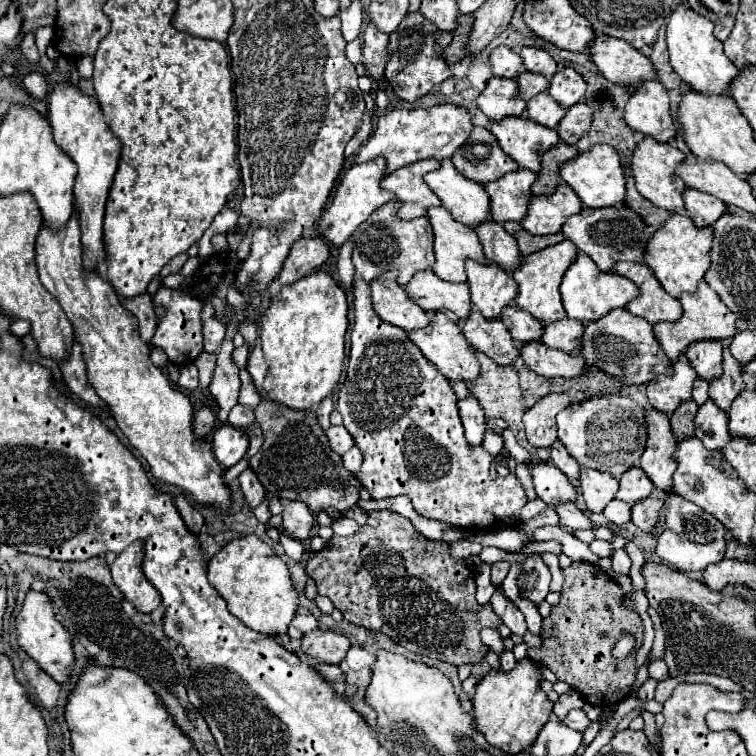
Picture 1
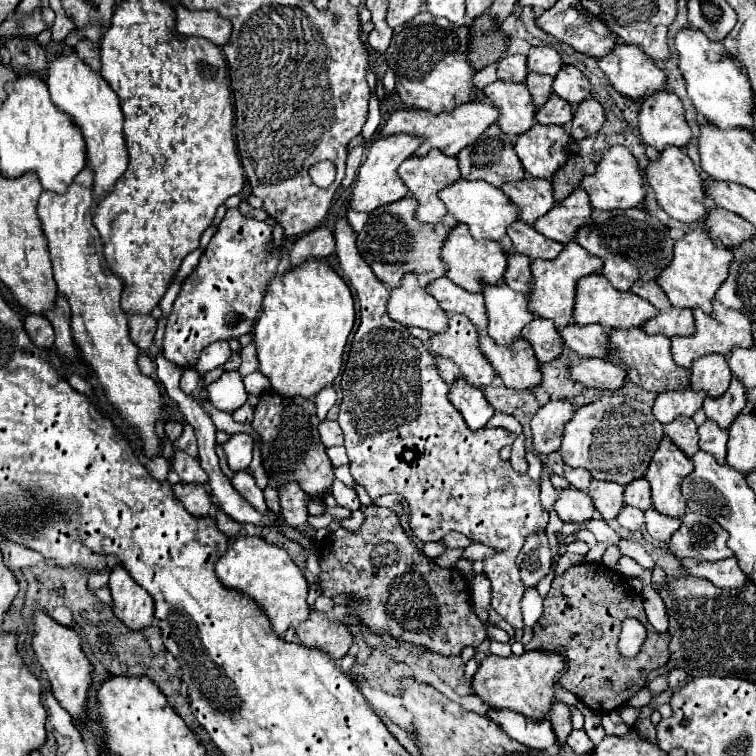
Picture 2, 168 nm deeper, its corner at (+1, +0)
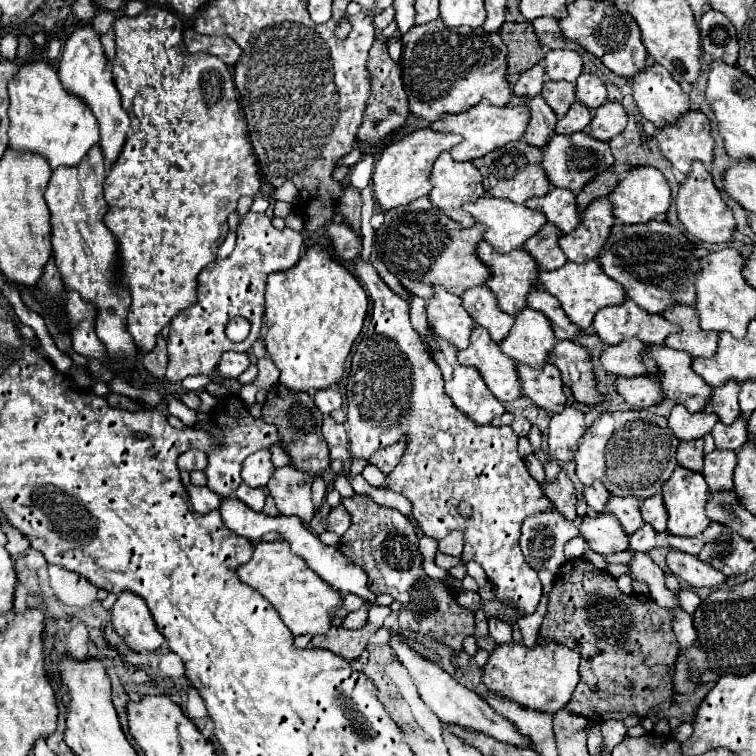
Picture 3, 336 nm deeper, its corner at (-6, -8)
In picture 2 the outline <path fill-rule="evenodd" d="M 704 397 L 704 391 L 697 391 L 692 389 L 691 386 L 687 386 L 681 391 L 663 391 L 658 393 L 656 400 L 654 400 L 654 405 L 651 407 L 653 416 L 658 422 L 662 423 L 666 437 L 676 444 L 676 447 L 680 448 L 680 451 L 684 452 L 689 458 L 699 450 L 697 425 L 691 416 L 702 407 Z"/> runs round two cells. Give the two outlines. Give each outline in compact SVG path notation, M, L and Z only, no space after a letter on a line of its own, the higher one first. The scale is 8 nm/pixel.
M687 386L681 391L658 393L652 408L653 416L662 425L672 422L678 416L691 417L703 405L705 393Z
M678 416L672 422L663 425L663 430L666 437L689 458L699 450L697 425L692 417Z

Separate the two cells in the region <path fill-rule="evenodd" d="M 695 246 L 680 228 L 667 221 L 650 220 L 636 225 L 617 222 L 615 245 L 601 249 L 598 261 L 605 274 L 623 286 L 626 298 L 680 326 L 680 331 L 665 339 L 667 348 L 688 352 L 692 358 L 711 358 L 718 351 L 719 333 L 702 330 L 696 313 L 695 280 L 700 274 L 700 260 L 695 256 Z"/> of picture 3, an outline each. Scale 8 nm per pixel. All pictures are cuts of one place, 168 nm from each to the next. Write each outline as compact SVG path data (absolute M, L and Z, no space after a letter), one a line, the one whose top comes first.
M650 220L647 224L622 225L617 222L615 226L615 245L611 248L601 249L598 261L609 278L623 286L626 298L630 298L637 306L644 308L651 314L661 314L677 305L696 306L695 280L700 274L700 260L695 256L695 244L680 230L659 220Z
M677 305L663 312L671 324L680 326L680 331L671 333L664 345L672 350L691 354L692 358L711 358L718 351L719 333L705 331L700 327L696 309L693 306Z

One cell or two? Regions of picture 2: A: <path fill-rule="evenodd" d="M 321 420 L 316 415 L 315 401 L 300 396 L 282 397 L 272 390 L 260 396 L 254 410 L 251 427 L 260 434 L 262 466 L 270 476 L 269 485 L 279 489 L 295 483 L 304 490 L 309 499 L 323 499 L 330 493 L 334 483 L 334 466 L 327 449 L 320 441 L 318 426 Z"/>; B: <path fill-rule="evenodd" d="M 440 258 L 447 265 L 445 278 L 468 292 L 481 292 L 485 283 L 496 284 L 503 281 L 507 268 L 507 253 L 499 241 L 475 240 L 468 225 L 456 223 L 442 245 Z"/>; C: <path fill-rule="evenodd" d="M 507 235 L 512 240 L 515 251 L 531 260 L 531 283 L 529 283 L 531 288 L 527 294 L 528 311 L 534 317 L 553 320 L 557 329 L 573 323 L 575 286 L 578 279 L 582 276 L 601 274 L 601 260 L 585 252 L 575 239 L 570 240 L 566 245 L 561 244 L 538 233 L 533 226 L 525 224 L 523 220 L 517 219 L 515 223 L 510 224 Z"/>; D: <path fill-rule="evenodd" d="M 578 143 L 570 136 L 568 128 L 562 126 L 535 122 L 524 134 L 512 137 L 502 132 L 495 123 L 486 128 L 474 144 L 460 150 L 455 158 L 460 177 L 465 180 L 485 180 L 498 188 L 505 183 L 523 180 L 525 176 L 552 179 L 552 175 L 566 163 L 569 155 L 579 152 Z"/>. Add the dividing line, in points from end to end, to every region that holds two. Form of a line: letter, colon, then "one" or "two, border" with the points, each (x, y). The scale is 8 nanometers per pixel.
A: one
B: one
C: two, border (565, 245), (552, 259), (536, 258), (531, 261)
D: two, border (515, 137), (513, 148), (527, 175)

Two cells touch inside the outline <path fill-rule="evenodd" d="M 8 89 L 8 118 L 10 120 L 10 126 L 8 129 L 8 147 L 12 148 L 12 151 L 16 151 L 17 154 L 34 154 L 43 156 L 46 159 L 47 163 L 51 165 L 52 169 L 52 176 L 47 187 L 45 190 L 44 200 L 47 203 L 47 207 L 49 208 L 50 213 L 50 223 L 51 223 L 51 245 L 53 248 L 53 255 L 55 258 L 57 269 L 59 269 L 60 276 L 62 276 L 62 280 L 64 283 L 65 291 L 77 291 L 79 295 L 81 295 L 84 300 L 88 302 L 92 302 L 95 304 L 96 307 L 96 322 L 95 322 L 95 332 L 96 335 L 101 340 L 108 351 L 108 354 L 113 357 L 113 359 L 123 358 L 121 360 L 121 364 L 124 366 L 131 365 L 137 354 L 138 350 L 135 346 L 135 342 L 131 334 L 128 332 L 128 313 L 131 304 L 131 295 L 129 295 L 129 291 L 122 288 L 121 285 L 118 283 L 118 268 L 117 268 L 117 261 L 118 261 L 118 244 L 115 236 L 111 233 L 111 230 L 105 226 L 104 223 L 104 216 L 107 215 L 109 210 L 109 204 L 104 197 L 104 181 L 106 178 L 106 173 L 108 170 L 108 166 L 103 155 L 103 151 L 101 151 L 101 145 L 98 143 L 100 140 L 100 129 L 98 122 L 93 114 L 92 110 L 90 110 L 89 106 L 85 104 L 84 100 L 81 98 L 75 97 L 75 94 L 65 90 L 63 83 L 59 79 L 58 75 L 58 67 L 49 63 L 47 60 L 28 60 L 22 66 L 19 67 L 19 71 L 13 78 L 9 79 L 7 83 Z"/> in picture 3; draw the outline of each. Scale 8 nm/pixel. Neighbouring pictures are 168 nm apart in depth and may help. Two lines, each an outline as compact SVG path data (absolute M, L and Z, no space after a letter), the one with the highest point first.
M28 60L19 67L19 71L7 83L8 89L8 118L10 126L8 129L8 147L17 154L34 154L43 156L51 169L57 167L75 167L82 163L90 151L100 140L100 129L98 122L85 104L84 100L75 97L75 94L65 90L59 79L58 67L47 60Z
M95 144L87 151L82 163L75 167L57 167L52 169L52 176L45 190L44 200L47 203L51 223L51 245L57 269L64 283L65 291L77 291L84 300L92 302L96 307L95 332L113 359L123 358L121 364L131 365L138 350L131 334L128 332L128 313L131 304L129 291L118 283L118 244L111 230L105 226L104 216L107 215L109 204L104 197L104 181L108 166L101 151L101 145Z

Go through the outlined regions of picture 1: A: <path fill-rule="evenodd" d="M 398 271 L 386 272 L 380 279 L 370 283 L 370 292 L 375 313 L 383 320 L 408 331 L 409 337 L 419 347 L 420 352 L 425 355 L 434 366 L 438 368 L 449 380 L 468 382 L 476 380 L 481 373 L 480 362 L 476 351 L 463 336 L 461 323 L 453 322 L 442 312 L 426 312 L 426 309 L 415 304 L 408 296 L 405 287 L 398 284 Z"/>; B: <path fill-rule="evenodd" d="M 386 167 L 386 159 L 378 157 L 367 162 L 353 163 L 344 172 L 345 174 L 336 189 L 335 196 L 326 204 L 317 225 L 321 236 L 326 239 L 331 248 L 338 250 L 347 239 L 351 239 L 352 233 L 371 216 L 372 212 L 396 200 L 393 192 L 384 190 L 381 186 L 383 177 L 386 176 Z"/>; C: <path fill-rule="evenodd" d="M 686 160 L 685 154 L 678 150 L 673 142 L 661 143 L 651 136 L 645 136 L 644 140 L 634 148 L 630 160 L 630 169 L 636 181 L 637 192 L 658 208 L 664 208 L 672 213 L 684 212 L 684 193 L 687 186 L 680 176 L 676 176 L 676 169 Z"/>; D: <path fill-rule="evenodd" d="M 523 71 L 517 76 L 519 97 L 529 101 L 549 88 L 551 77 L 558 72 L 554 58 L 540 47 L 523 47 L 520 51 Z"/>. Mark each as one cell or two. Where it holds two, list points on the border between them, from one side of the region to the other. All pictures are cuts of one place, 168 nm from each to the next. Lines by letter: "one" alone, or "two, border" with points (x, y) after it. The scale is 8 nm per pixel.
A: two, border (428, 313), (429, 320), (424, 327), (408, 331)
B: one
C: one
D: two, border (523, 70), (541, 73), (549, 80)

